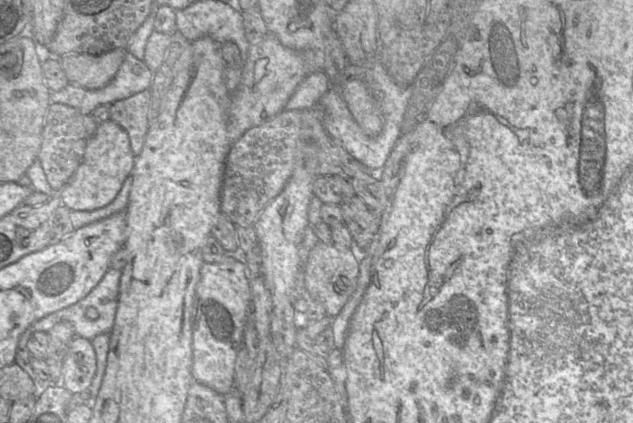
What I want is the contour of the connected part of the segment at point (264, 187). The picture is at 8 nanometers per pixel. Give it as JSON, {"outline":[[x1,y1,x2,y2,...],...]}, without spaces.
{"outline":[[319,106,309,109,298,109,292,111,283,110,275,117,264,122,263,124,247,130,236,142,234,142,231,145,226,160,225,173,221,190,221,213,226,215,236,226,242,226,242,227,254,226,254,224,257,222,259,216,261,215,265,207,283,190,296,166,304,166,304,168,314,177,340,176,346,179,366,180,371,177,372,172,380,172,380,171,370,171,366,166,364,166,361,162,356,160,352,155,350,155,344,148,342,148,332,139,332,137,327,133,324,127,323,111]]}

